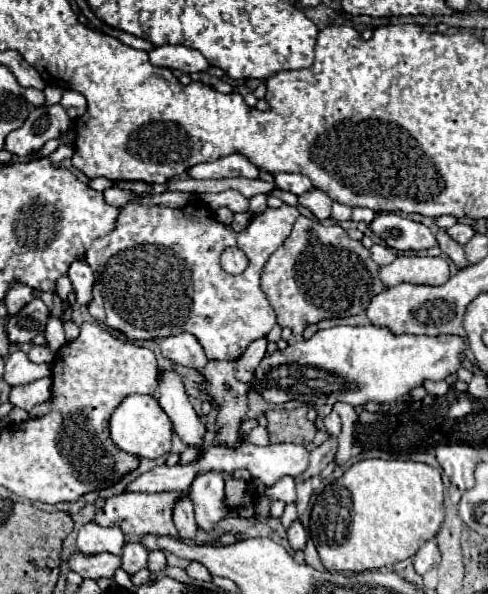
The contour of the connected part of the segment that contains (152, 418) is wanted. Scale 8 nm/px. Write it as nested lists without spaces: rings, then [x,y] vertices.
[[[141,394],[127,396],[119,404],[119,408],[113,412],[109,420],[109,430],[111,430],[111,440],[115,442],[115,446],[137,458],[155,460],[165,456],[171,450],[171,436],[173,436],[171,420],[159,408],[159,402],[153,396],[141,396]]]

